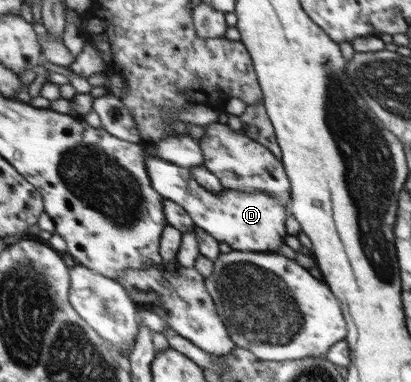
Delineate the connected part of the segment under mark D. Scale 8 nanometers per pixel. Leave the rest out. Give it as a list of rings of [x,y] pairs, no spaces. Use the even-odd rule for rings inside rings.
[[[156,156],[147,157],[147,169],[150,170],[151,181],[154,181],[155,189],[162,196],[171,201],[178,203],[191,216],[194,225],[203,229],[214,237],[217,241],[227,243],[233,250],[251,251],[251,252],[275,252],[278,251],[285,243],[287,227],[285,219],[289,217],[290,210],[286,208],[278,199],[265,192],[247,193],[241,190],[232,190],[223,188],[220,192],[211,193],[204,186],[200,186],[194,177],[193,171],[189,168],[174,165],[173,162]]]

